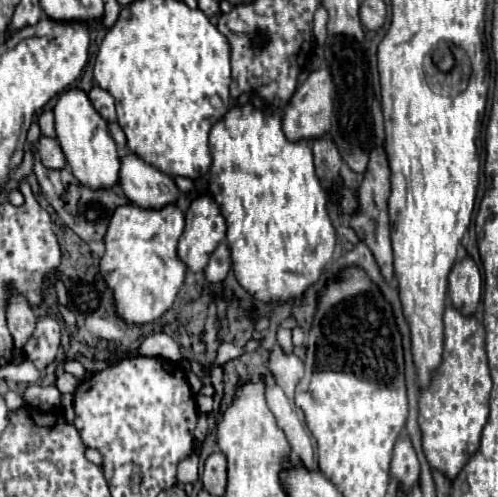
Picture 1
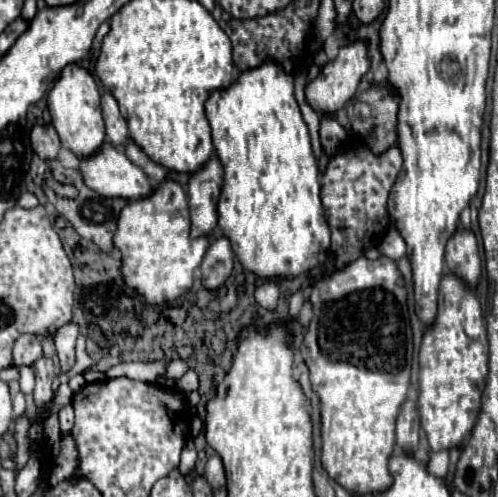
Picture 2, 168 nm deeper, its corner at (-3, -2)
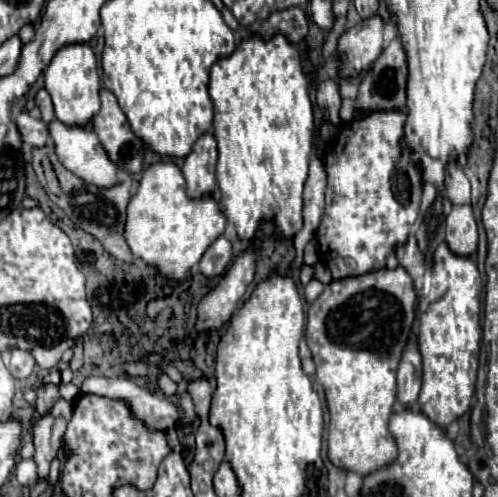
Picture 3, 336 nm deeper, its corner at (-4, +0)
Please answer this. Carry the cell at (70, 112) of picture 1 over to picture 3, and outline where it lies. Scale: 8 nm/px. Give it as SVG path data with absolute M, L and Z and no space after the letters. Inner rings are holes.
M72 43L60 47L52 57L50 65L44 69L46 91L52 97L56 119L68 125L88 125L90 119L100 111L100 77L98 77L98 63L94 51L88 43Z

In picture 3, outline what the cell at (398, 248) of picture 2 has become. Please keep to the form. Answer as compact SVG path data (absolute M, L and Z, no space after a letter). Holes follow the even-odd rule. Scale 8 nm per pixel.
M414 235L402 245L396 253L398 263L408 271L414 281L414 289L418 295L420 309L420 327L418 327L418 343L422 353L422 391L418 397L418 407L422 411L430 411L442 427L448 427L454 419L464 415L470 407L474 387L476 387L476 371L478 371L478 355L480 355L480 291L482 279L474 257L460 257L448 249L442 241L432 249L432 259L426 257Z

